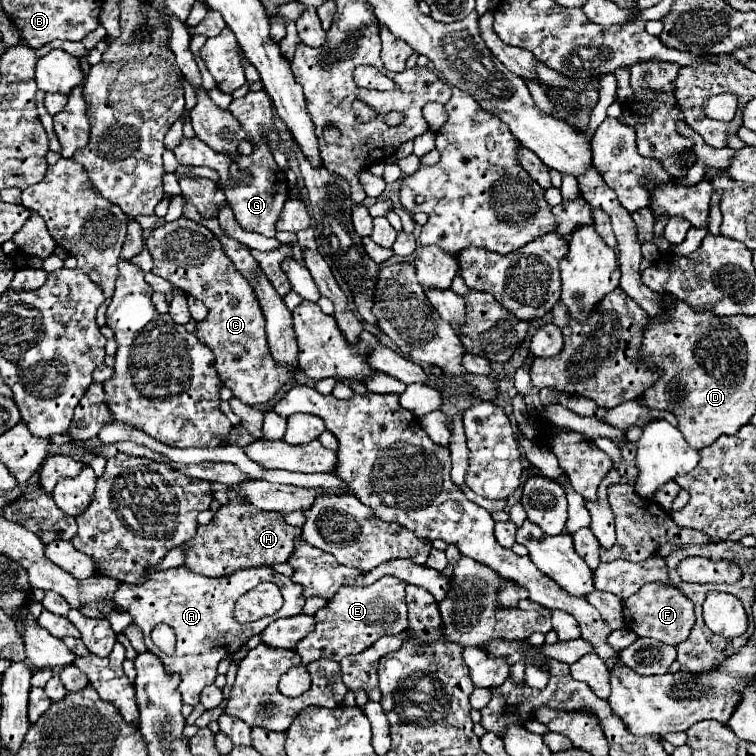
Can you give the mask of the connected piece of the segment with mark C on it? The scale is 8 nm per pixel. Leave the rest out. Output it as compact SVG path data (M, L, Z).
M187 218L165 222L149 234L145 246L153 256L153 274L169 280L209 308L207 318L196 325L199 328L197 338L213 350L217 374L223 384L233 390L235 398L247 406L261 406L275 398L281 386L297 382L295 368L285 364L279 366L269 352L263 310L249 280L231 266L231 260L205 226Z

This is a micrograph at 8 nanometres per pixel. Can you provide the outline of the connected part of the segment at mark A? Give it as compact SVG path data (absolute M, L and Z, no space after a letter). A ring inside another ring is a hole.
M185 566L179 568L169 568L161 572L153 572L143 586L135 584L119 584L115 598L119 606L127 608L129 614L133 616L135 624L143 630L147 650L153 652L163 660L167 666L167 672L181 674L181 684L179 692L183 696L185 704L195 706L199 702L199 694L205 686L213 684L217 678L217 664L225 658L231 658L251 636L261 634L271 622L279 618L289 618L297 616L303 612L305 596L303 596L303 586L295 584L291 578L277 574L273 568L255 568L255 570L239 570L239 574L231 574L231 578L207 578L201 574L191 572ZM261 582L273 582L281 588L283 594L283 608L273 614L265 616L263 620L257 620L253 624L239 624L233 618L233 606L239 600L241 594L249 592ZM155 624L169 624L175 634L177 634L177 644L175 644L175 654L165 656L153 642L151 642L151 630Z

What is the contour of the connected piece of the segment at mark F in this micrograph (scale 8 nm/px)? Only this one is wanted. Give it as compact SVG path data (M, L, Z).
M647 584L637 594L623 600L623 616L625 616L627 628L633 630L637 636L655 638L655 640L661 640L671 646L685 642L695 624L691 600L687 596L683 596L677 588L659 586L659 584Z

